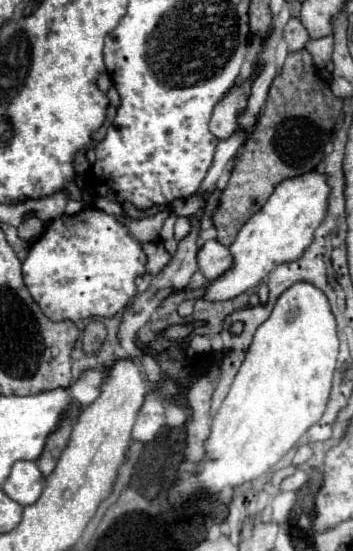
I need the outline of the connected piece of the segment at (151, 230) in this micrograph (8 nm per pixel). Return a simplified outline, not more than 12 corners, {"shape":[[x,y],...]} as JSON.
{"shape":[[170,212],[134,220],[122,216],[140,242],[160,240],[160,228]]}

